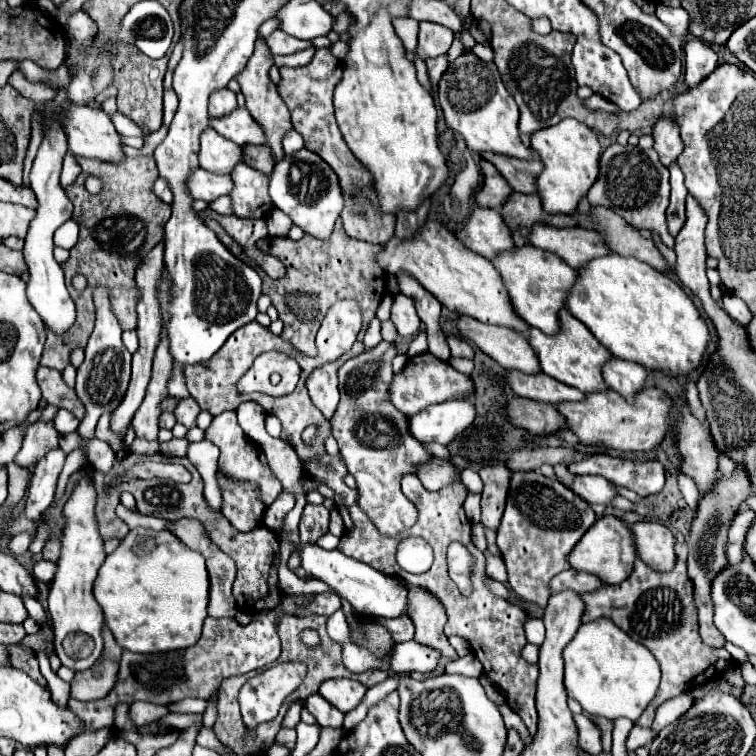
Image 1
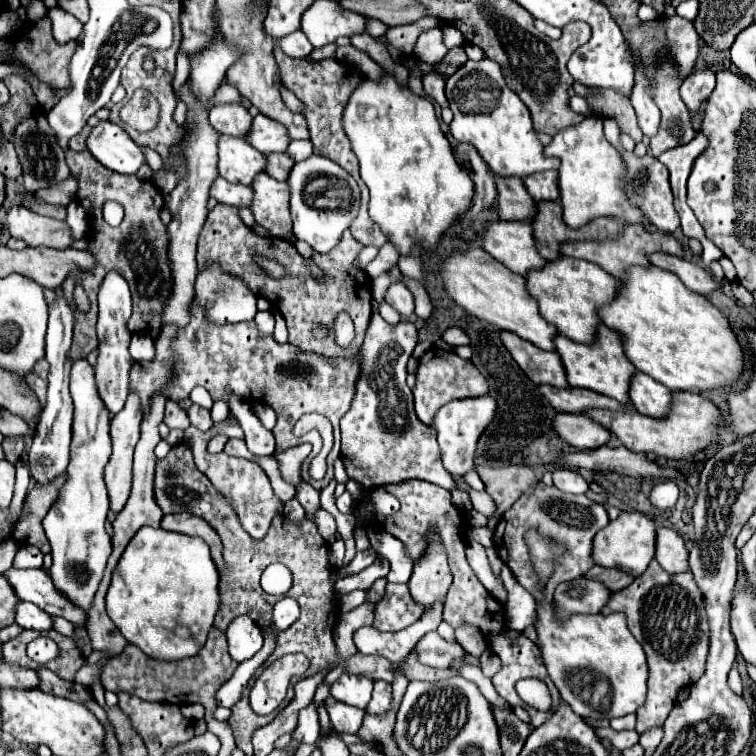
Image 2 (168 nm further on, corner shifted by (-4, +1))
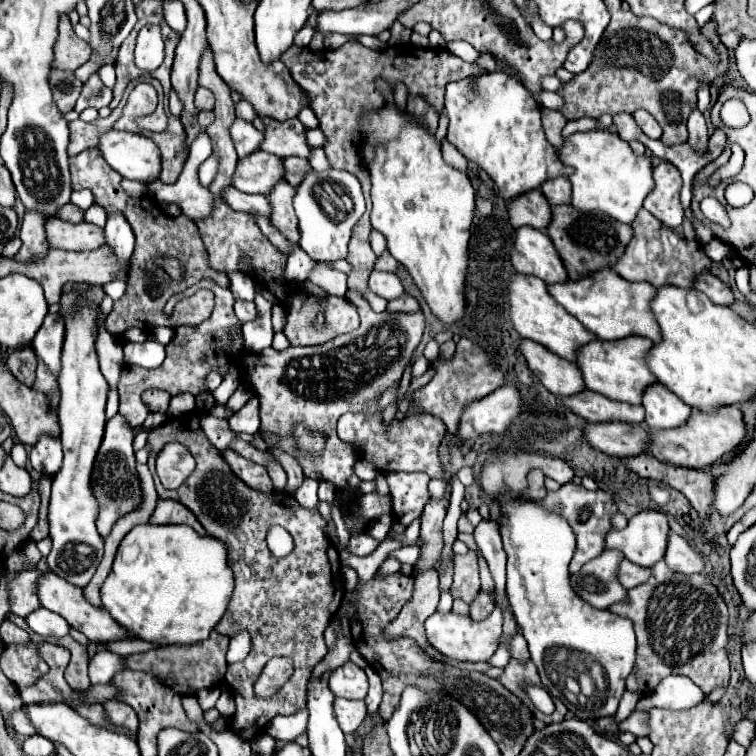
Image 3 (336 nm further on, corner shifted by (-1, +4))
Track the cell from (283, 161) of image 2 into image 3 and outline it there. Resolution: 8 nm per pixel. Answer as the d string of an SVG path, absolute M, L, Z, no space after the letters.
M284 158L282 166L284 166L284 172L286 172L284 180L290 186L298 186L300 180L302 180L302 174L310 168L310 164L308 164L306 158Z

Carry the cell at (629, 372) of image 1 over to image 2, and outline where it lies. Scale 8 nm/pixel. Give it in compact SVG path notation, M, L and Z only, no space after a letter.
M641 371L633 375L629 395L631 403L641 415L665 419L671 411L671 391L665 389L655 379L649 379L649 375L641 375Z

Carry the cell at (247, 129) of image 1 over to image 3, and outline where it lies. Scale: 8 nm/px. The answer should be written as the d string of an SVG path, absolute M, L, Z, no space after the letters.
M262 118L264 122L264 140L260 144L262 150L278 156L278 158L288 158L288 156L302 156L308 158L310 146L306 144L304 136L304 126L298 118L278 122L274 118Z

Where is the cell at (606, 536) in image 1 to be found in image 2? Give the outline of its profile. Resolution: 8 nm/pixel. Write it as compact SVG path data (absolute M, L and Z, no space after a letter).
M621 513L619 519L611 521L601 533L597 533L597 539L593 541L593 559L597 559L597 565L605 567L621 567L629 571L633 577L641 575L651 559L655 557L655 523L643 513Z

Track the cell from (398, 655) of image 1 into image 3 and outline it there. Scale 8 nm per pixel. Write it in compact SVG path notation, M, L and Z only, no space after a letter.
M494 608L494 612L484 620L484 622L474 622L468 616L458 616L458 614L440 614L434 612L426 620L426 638L428 642L446 658L454 660L464 660L464 662L484 662L488 660L496 648L498 648L498 638L502 634L502 610Z

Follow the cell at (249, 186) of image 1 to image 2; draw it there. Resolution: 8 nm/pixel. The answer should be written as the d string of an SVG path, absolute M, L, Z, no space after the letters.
M267 173L257 175L253 181L255 199L251 203L251 211L261 227L269 231L271 237L281 237L291 231L291 215L289 215L289 185L279 183Z

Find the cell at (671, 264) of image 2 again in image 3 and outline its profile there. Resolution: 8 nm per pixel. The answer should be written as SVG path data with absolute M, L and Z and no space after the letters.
M702 272L694 278L694 288L704 292L714 304L720 304L720 306L728 306L734 302L734 294L732 290L714 274L710 272Z

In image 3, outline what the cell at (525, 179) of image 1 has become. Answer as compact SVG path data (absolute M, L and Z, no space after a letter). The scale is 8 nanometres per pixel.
M564 176L546 180L546 184L542 186L542 194L550 204L570 204L570 180Z

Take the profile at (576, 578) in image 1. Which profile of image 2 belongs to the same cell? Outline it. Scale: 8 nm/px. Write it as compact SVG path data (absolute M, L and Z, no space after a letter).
M593 567L593 571L589 571L589 575L585 575L589 579L597 579L601 583L605 583L613 593L621 591L625 587L629 587L633 583L633 575L621 571L621 569L607 569L607 567Z

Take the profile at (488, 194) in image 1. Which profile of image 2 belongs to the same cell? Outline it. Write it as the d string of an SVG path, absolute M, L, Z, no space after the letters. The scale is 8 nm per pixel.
M497 179L499 217L503 221L533 221L537 203L527 193L521 179Z

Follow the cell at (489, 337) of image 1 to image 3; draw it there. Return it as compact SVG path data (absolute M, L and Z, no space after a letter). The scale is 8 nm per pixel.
M526 338L518 340L518 350L522 352L528 368L540 378L546 390L560 396L572 396L584 388L584 380L574 362L568 362L550 352L548 348L542 348L540 344L534 344Z

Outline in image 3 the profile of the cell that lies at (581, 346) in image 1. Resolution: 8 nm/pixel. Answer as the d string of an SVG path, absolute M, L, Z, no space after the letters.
M626 336L622 340L614 342L602 342L602 340L592 340L584 346L576 348L576 364L582 372L586 388L600 392L604 396L610 396L612 400L618 402L630 402L630 404L640 404L642 390L656 382L654 374L648 370L644 362L646 350L652 346L650 338L642 336Z

